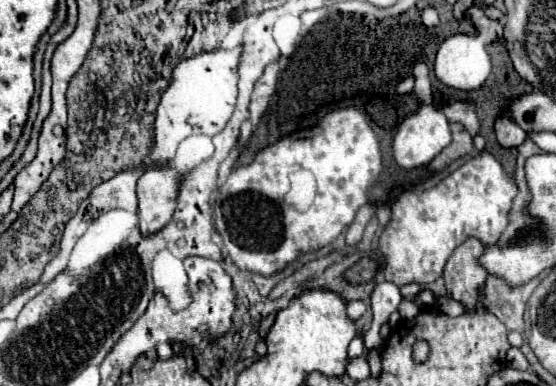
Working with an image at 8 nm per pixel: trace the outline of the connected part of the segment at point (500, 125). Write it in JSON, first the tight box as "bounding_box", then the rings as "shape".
{"bounding_box":[494,116,526,148],"shape":[[[500,116],[496,120],[494,130],[496,130],[498,144],[504,146],[504,148],[516,148],[516,146],[520,146],[526,140],[526,132],[518,124],[508,120],[506,116]]]}

